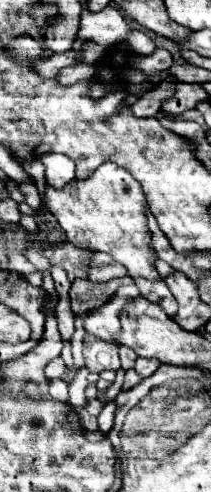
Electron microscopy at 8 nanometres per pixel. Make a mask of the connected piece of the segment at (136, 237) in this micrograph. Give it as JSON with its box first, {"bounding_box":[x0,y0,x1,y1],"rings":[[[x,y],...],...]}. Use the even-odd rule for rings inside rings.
{"bounding_box":[44,162,160,280],"rings":[[[106,162],[92,176],[74,178],[62,188],[46,184],[44,202],[58,220],[58,226],[64,230],[68,242],[74,242],[74,246],[110,254],[116,262],[126,266],[130,278],[142,276],[156,280],[160,276],[152,266],[154,250],[146,218],[146,198],[142,186],[128,174],[128,170]]]}

